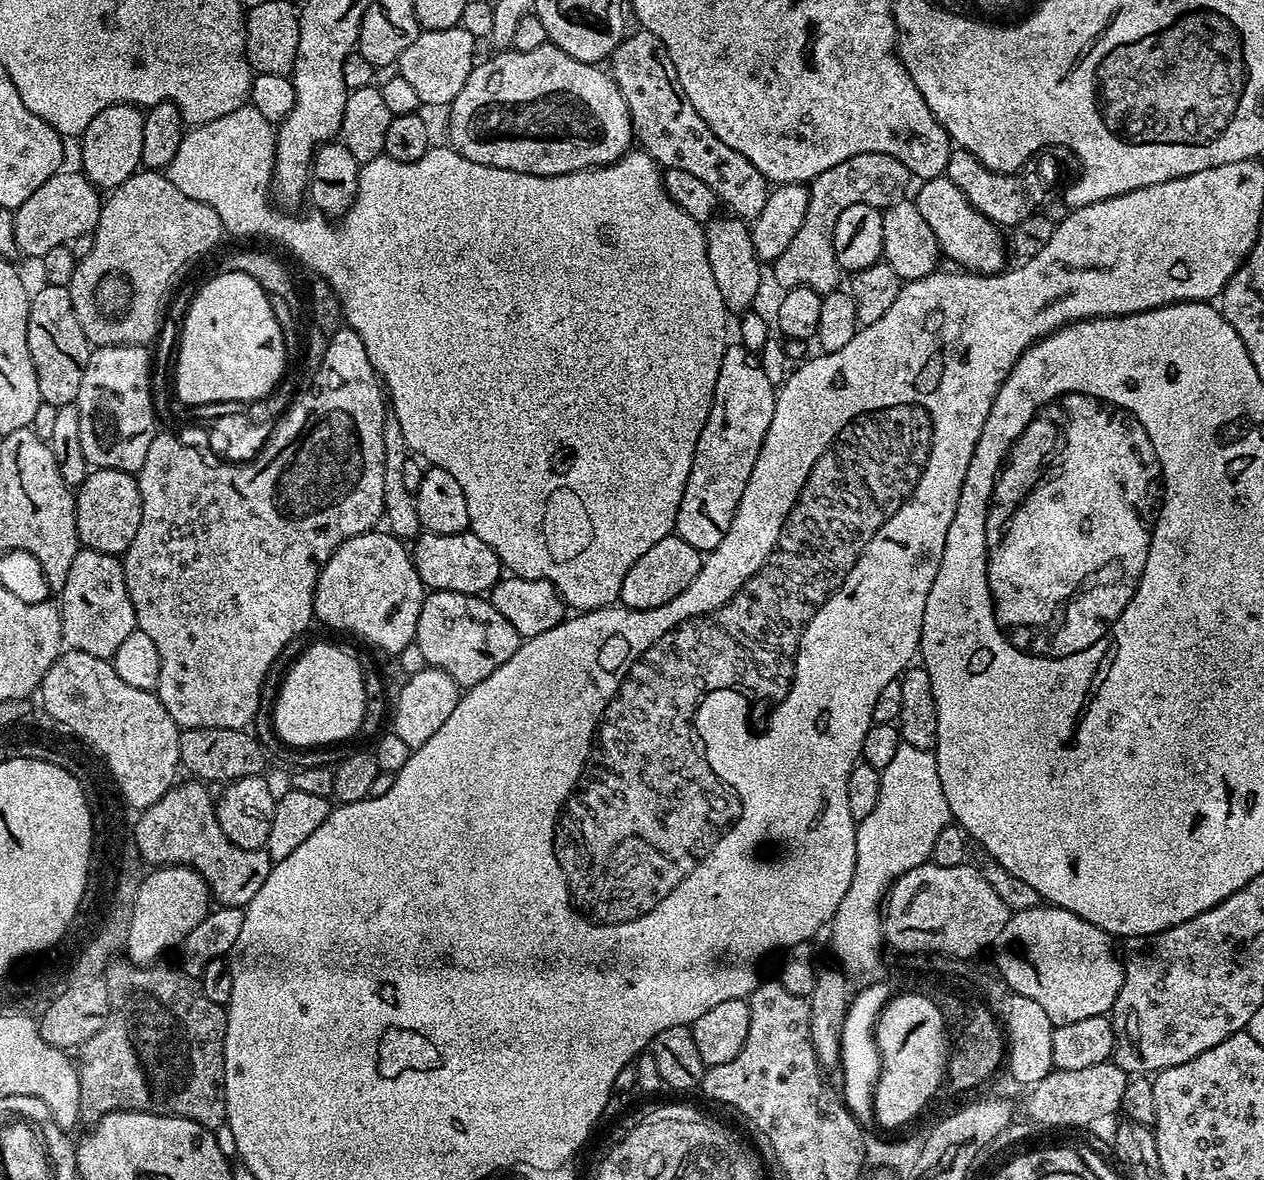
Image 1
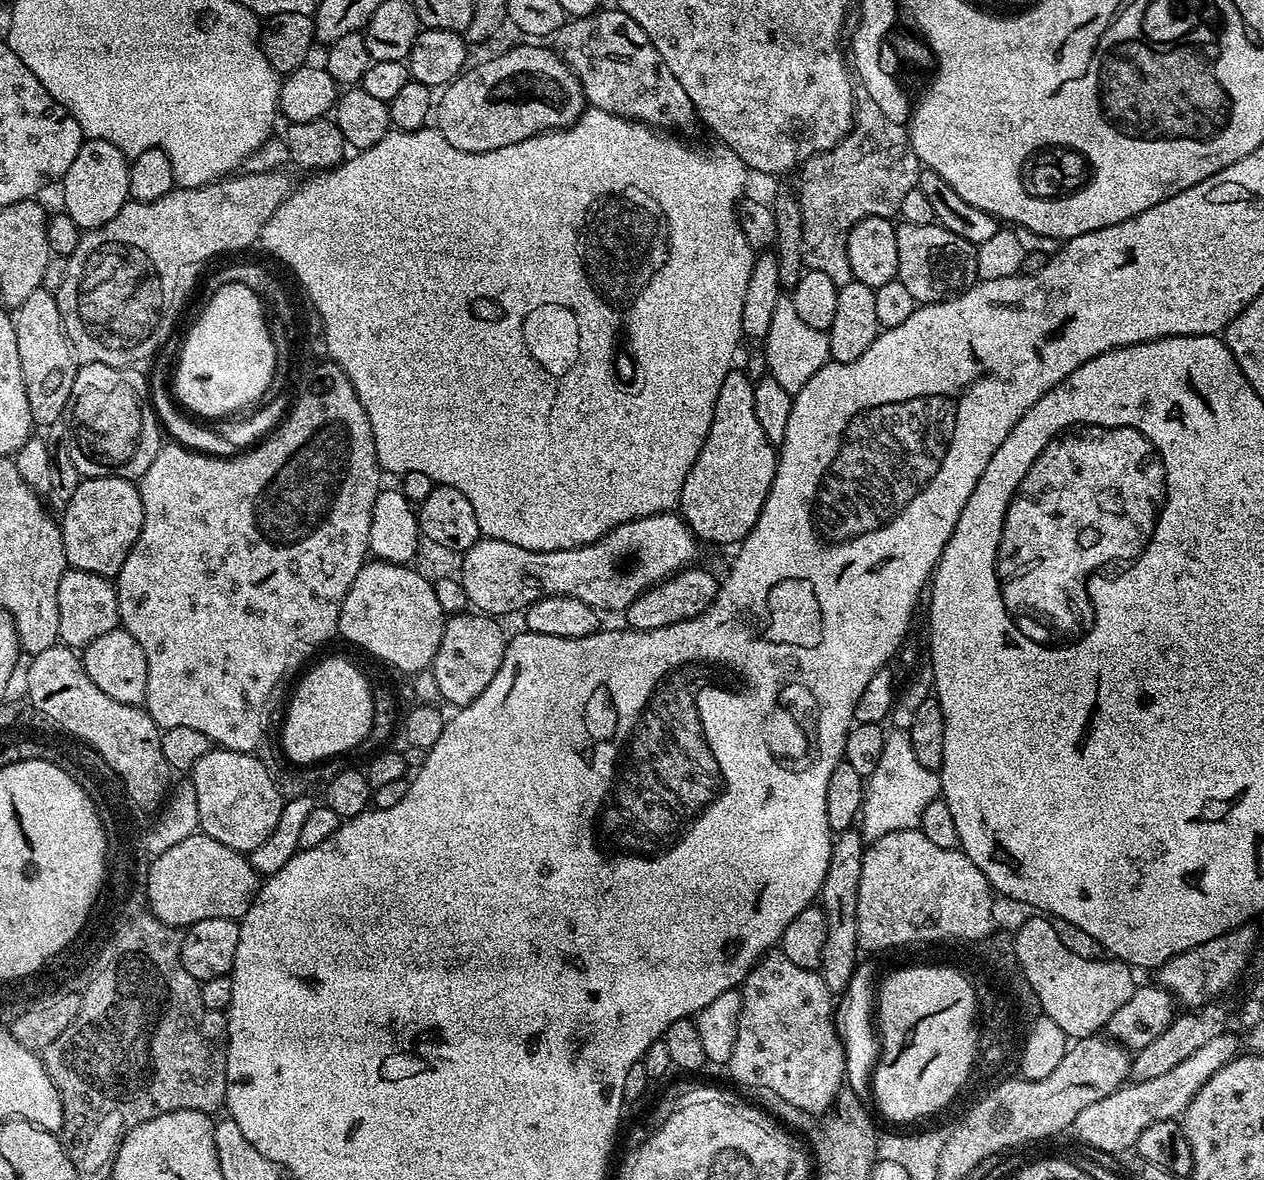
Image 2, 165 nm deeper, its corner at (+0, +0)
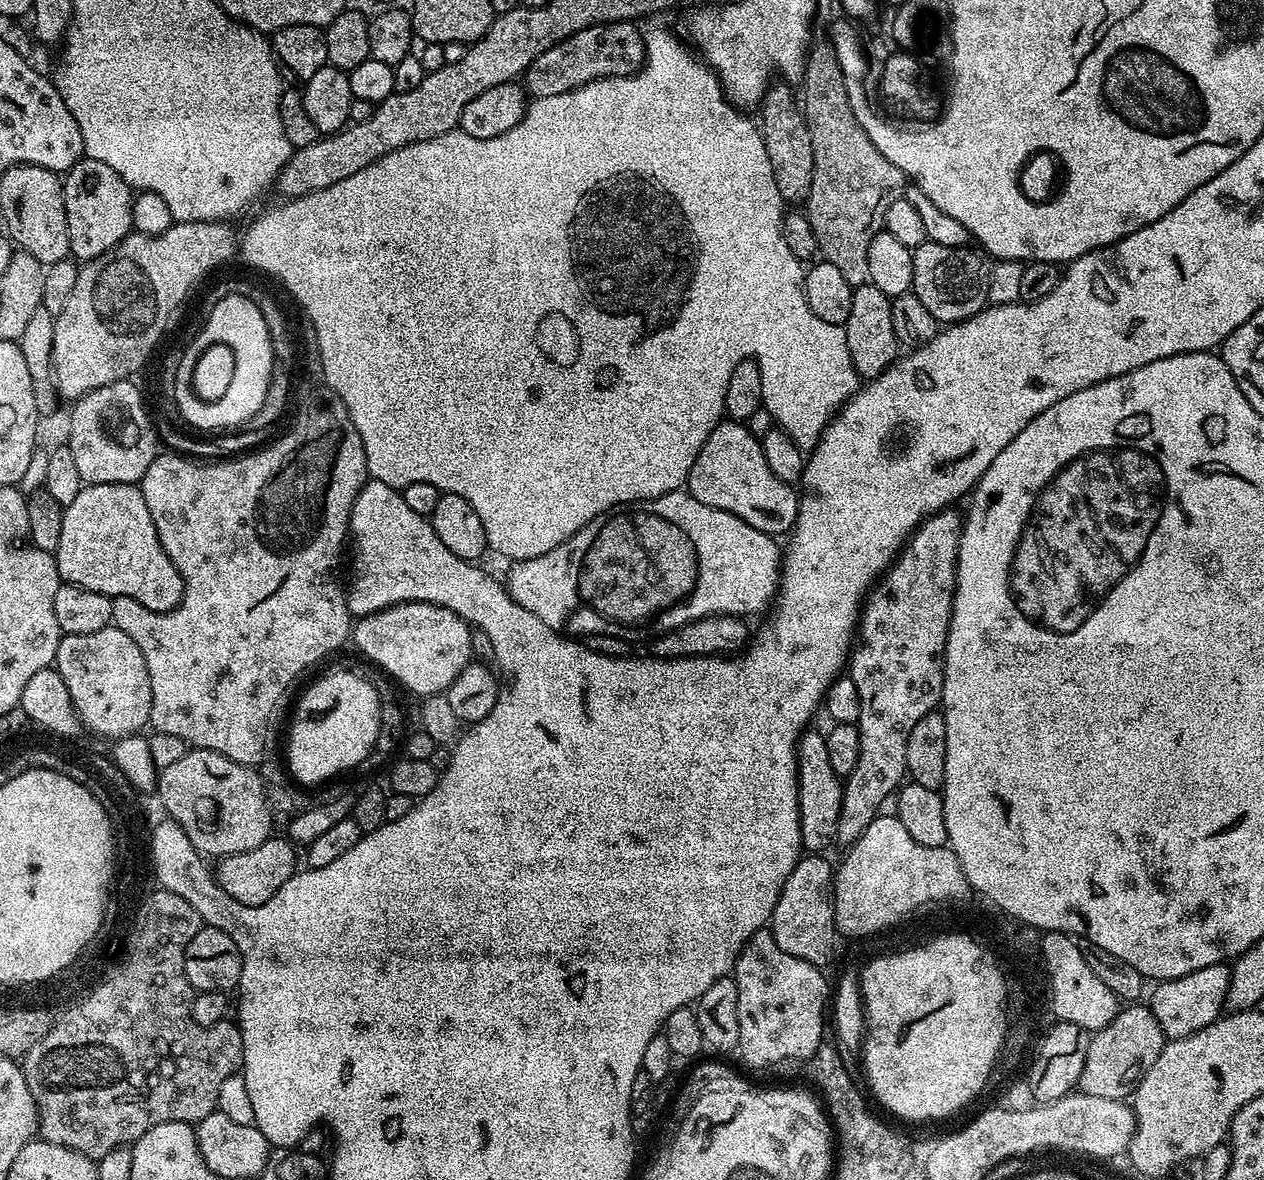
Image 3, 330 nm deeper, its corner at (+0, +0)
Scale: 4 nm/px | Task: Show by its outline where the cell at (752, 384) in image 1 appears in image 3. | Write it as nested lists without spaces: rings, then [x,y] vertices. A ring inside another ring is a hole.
[[[727,418],[721,419],[716,429],[706,438],[706,446],[694,458],[694,466],[688,475],[686,490],[698,502],[726,510],[742,522],[750,522],[754,530],[779,537],[780,532],[791,533],[798,514],[798,492],[793,485],[782,482],[766,463],[762,454],[760,436],[748,429],[749,425]]]

